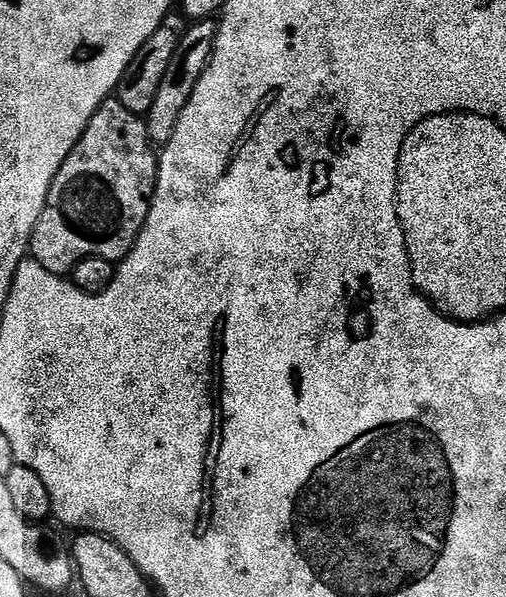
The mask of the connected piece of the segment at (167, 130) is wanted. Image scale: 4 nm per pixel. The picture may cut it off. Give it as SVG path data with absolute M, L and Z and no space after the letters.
M211 19L188 24L185 35L177 47L177 52L173 54L173 59L169 63L169 71L165 71L165 79L161 79L161 87L157 87L157 99L153 99L153 107L145 115L147 134L152 145L162 147L169 143L169 139L173 139L177 119L181 115L181 111L185 111L185 103L189 103L189 99L213 55L216 28L216 22Z

